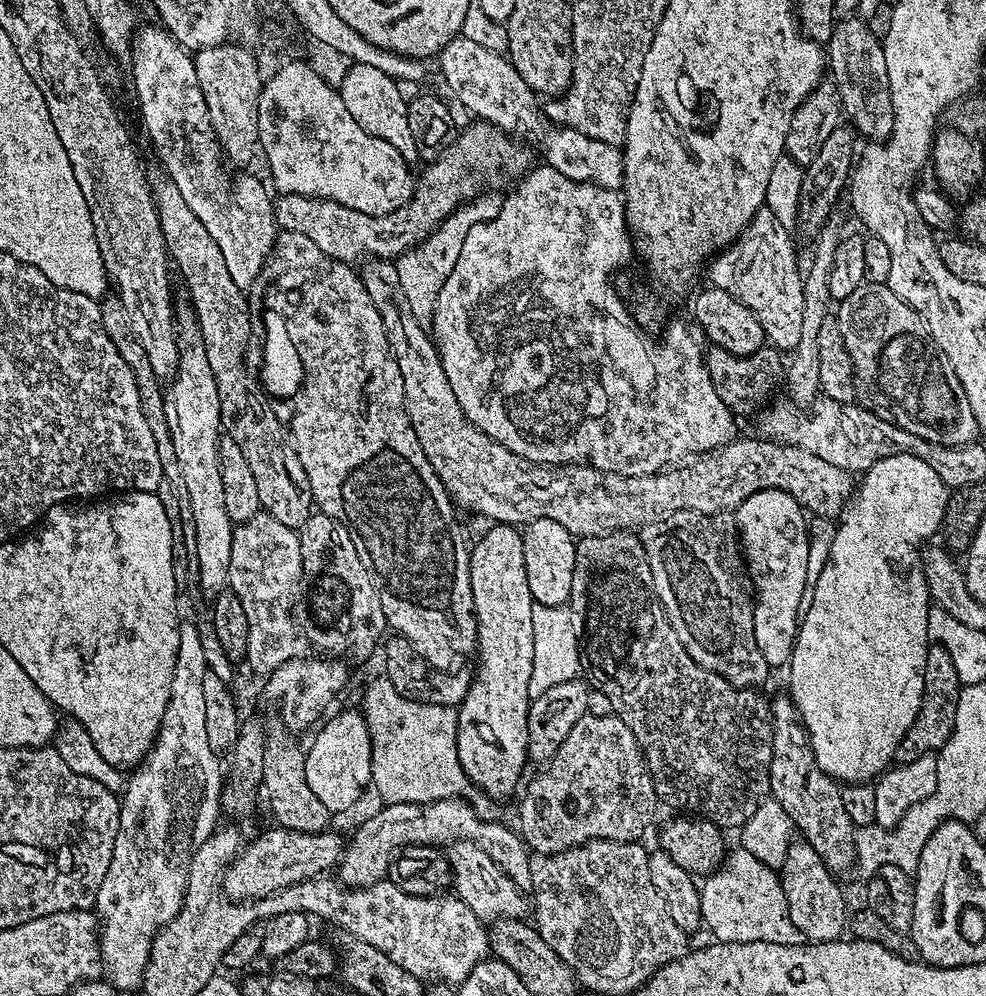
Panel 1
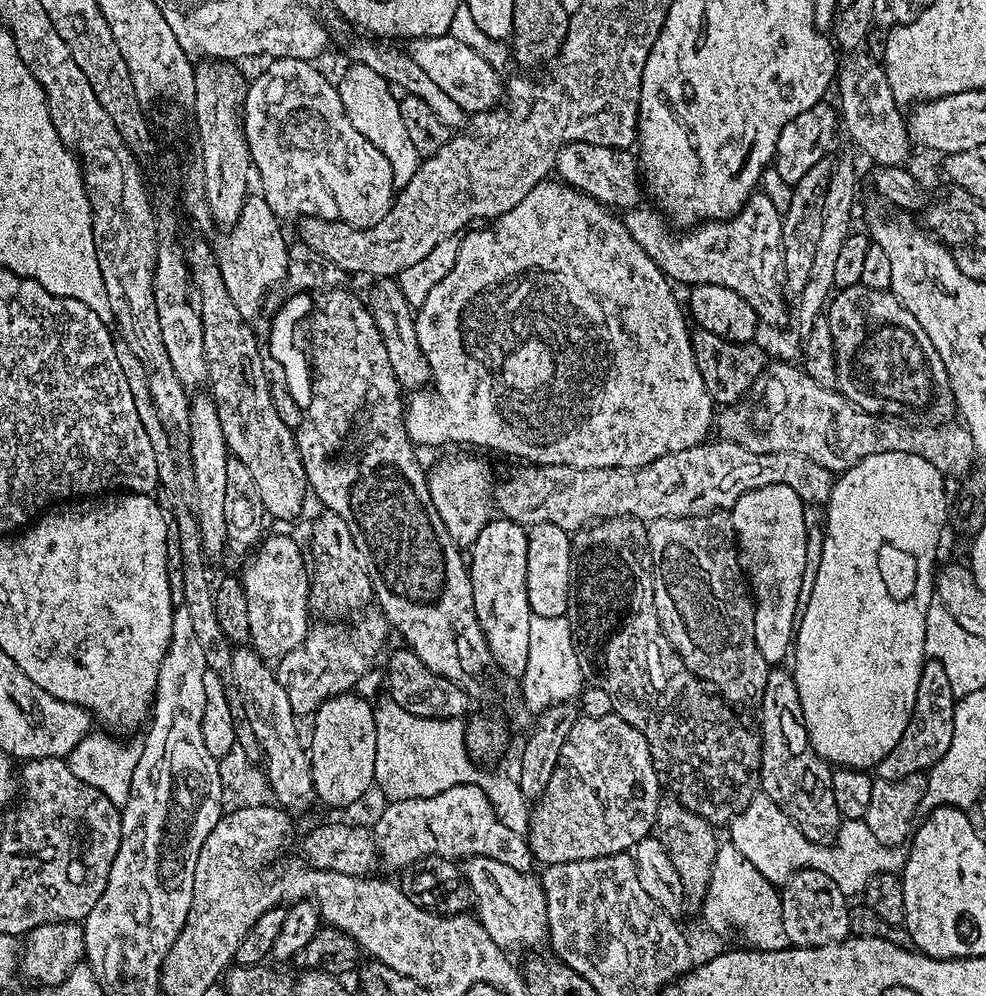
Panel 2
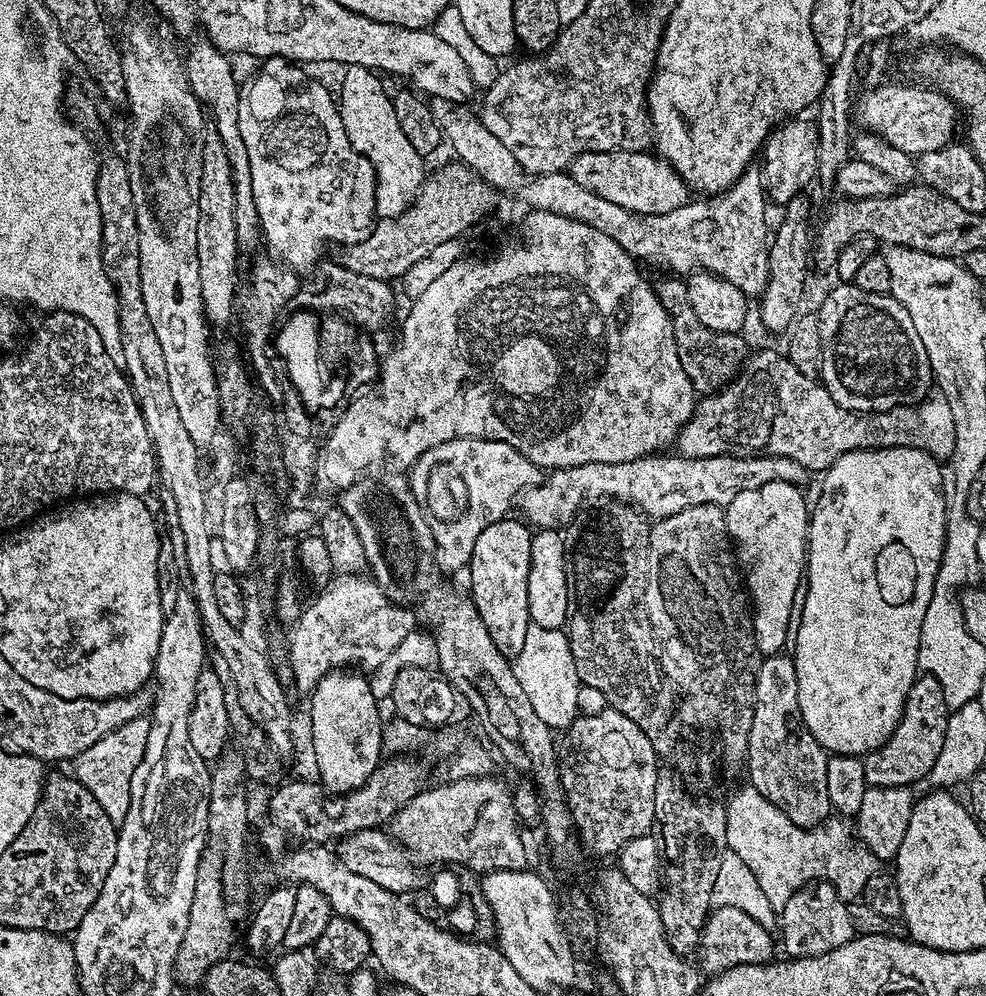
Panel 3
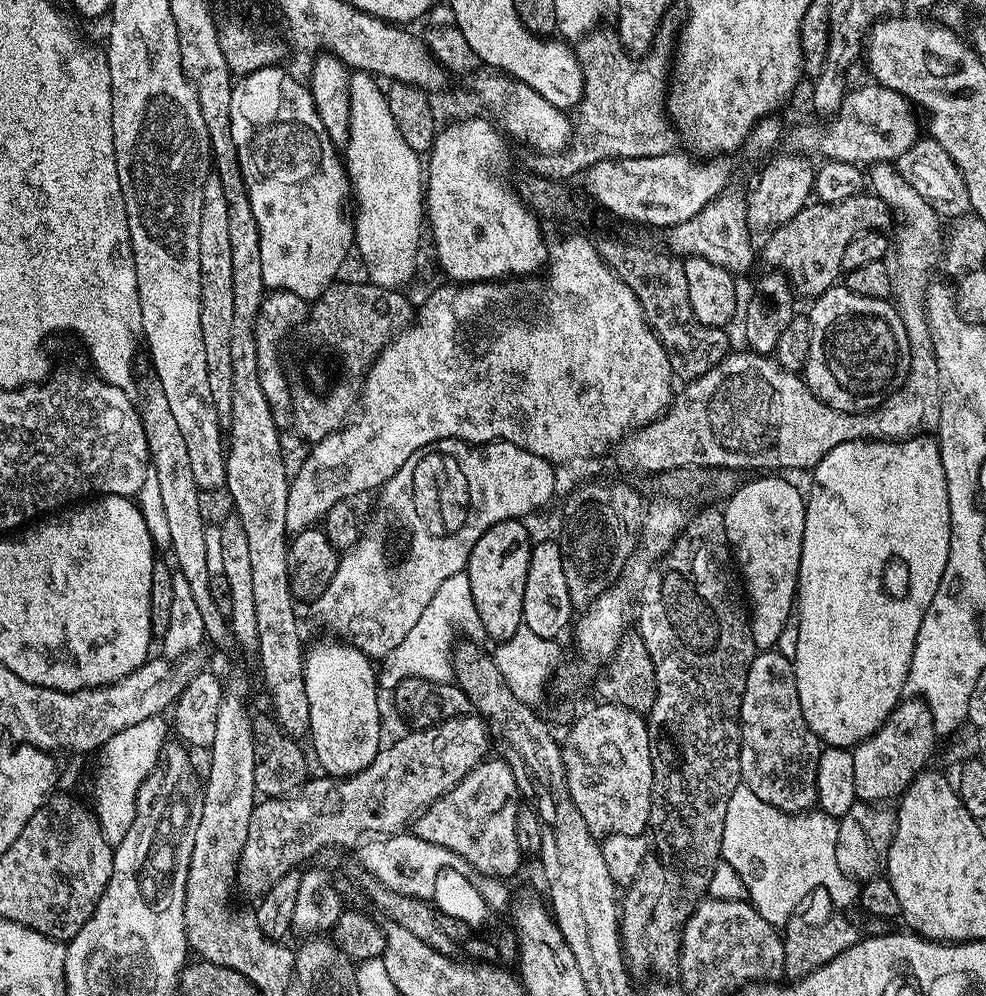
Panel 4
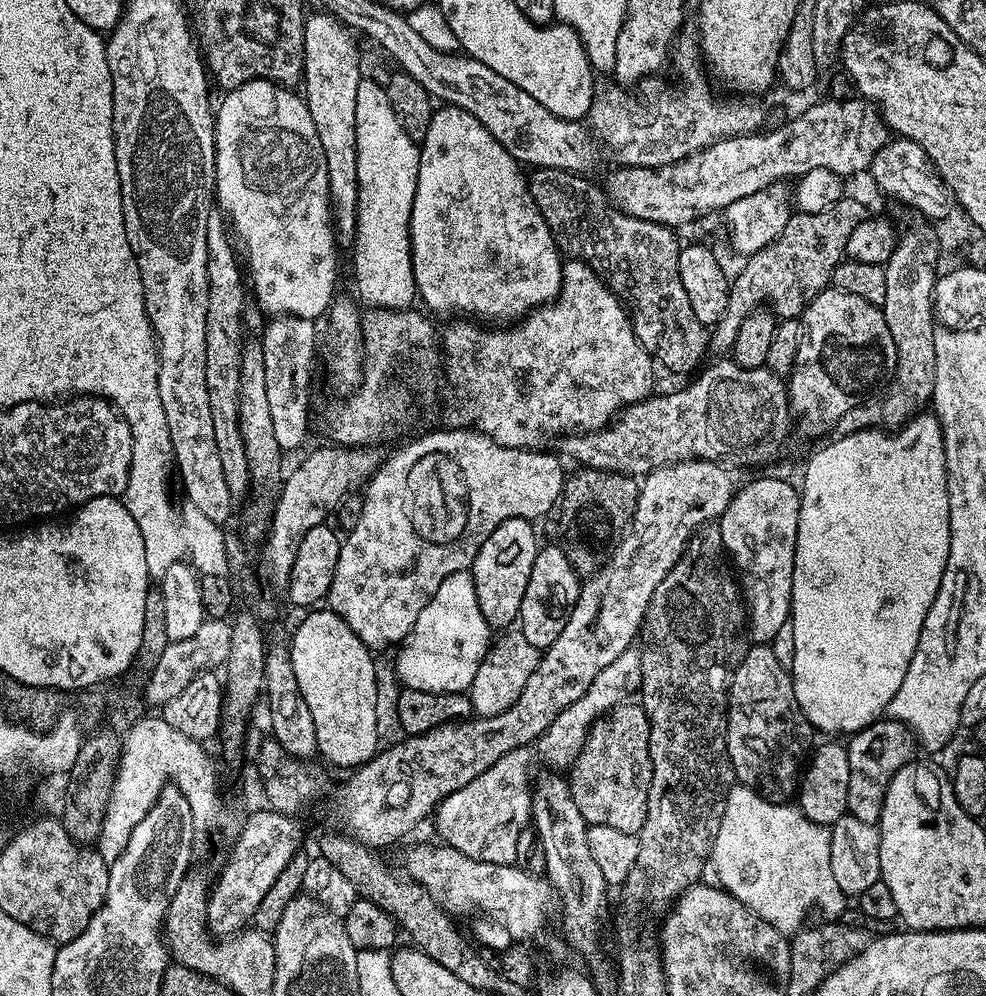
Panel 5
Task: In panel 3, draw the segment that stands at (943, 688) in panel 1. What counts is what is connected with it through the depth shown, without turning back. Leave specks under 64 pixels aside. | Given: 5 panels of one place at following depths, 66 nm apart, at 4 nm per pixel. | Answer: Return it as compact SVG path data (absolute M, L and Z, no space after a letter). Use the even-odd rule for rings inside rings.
M927 674L917 675L910 686L910 694L904 703L902 718L890 734L890 738L882 746L863 757L866 770L866 782L874 788L890 786L916 786L930 774L934 762L938 762L938 754L942 754L942 742L946 742L946 726L950 709L946 702L946 694L942 694L942 686L938 686L938 678Z

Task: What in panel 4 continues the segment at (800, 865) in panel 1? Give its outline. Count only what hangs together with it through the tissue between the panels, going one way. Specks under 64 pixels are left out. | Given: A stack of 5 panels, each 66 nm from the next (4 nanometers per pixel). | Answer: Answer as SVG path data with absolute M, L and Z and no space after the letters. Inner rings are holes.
M815 888L794 909L788 923L783 925L782 935L787 975L792 978L803 978L826 962L838 958L842 950L850 950L850 946L854 946L858 939L858 929L847 915L834 910L830 894L825 888Z

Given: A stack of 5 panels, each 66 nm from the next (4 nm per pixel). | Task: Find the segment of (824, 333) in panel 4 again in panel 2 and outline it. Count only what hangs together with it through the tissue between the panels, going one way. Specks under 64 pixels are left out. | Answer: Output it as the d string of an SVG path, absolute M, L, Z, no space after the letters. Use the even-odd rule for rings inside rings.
M862 283L839 289L831 297L826 315L836 351L836 384L838 391L851 404L875 416L890 416L909 422L917 419L916 412L921 412L928 422L951 421L948 419L956 412L956 400L952 397L946 366L926 330L918 326L918 318L914 318L914 314L910 314L891 291L874 290Z

